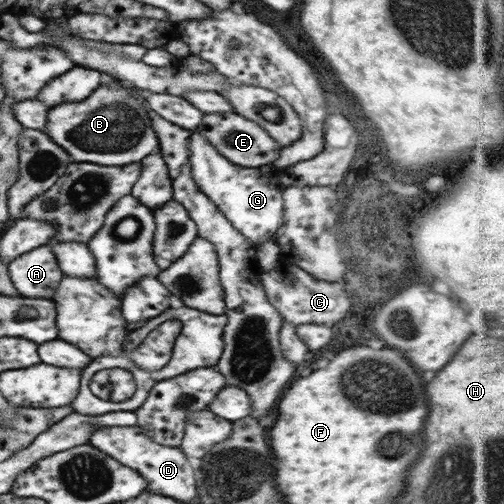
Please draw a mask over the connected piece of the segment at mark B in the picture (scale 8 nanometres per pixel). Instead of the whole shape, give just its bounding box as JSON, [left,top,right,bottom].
[43,84,160,165]

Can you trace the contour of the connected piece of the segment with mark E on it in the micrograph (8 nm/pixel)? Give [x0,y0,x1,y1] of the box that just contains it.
[198,112,283,168]

